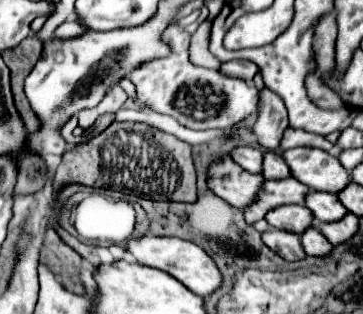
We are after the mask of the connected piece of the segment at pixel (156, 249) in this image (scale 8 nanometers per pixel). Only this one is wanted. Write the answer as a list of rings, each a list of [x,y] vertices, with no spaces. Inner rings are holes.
[[[142,235],[136,239],[130,239],[126,249],[132,253],[132,257],[146,267],[154,267],[160,269],[168,275],[172,275],[174,279],[178,279],[186,289],[190,289],[196,295],[208,295],[214,289],[220,287],[220,271],[214,265],[214,261],[210,259],[210,255],[206,251],[202,251],[198,245],[178,239],[178,237],[154,237],[154,235]]]

